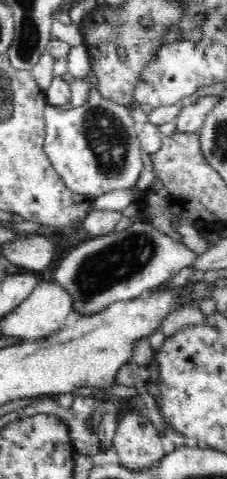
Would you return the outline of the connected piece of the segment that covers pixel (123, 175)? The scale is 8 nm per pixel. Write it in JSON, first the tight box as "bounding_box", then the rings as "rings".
{"bounding_box":[41,65,144,200],"rings":[[[92,65],[88,73],[88,83],[91,86],[91,92],[88,103],[84,106],[72,108],[72,110],[59,110],[51,105],[45,108],[45,134],[41,152],[48,157],[50,165],[54,166],[59,177],[71,192],[94,200],[94,196],[102,196],[112,190],[134,188],[144,169],[144,164],[140,141],[138,141],[138,128],[130,116],[130,108],[114,103],[110,99],[104,99],[104,96],[100,95]]]}

